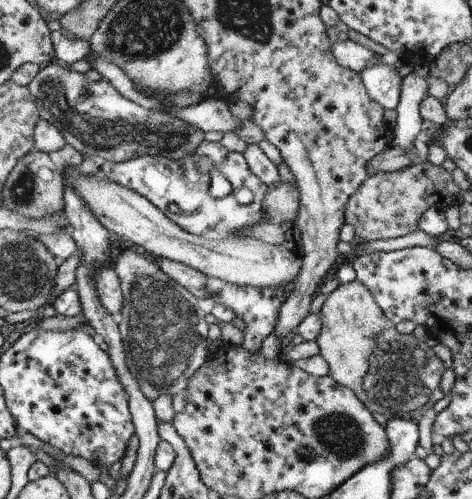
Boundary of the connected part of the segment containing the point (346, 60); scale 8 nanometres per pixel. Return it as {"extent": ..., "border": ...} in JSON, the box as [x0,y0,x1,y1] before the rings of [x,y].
{"extent":[331,40,383,73],"border":[[[352,40],[345,42],[338,41],[332,44],[331,52],[335,56],[335,60],[343,67],[350,68],[351,71],[361,73],[365,67],[375,64],[375,62],[383,62],[382,55],[373,52],[369,48]]]}

